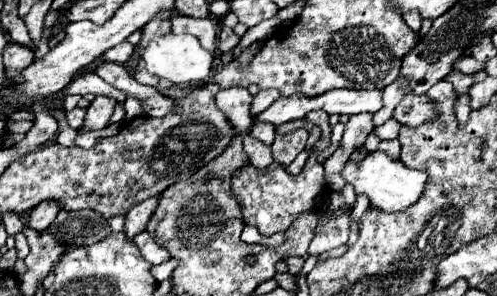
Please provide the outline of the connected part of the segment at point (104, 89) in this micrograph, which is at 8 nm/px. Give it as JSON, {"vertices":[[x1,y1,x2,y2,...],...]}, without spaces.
{"vertices":[[79,73,65,89,63,89,65,95,87,95,87,93,93,93,93,95,107,95,111,99,115,99,117,103,125,103,125,93,119,91,117,87,105,83,101,77,97,77,95,73]]}

